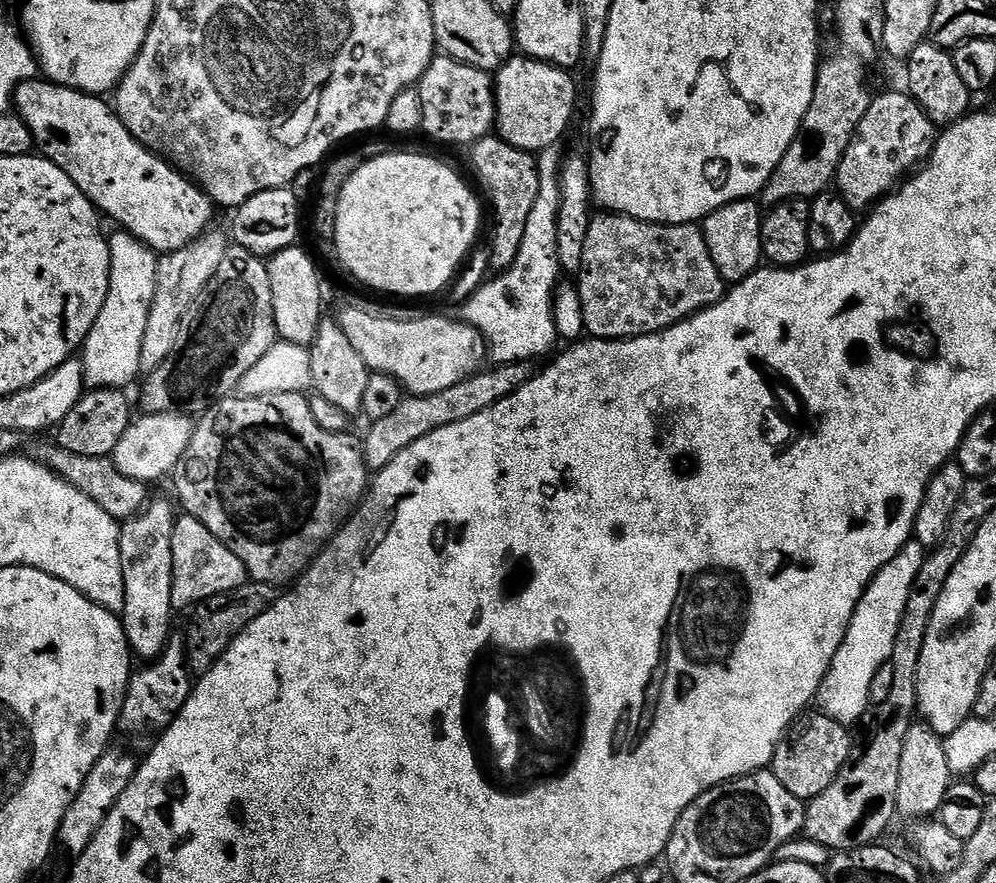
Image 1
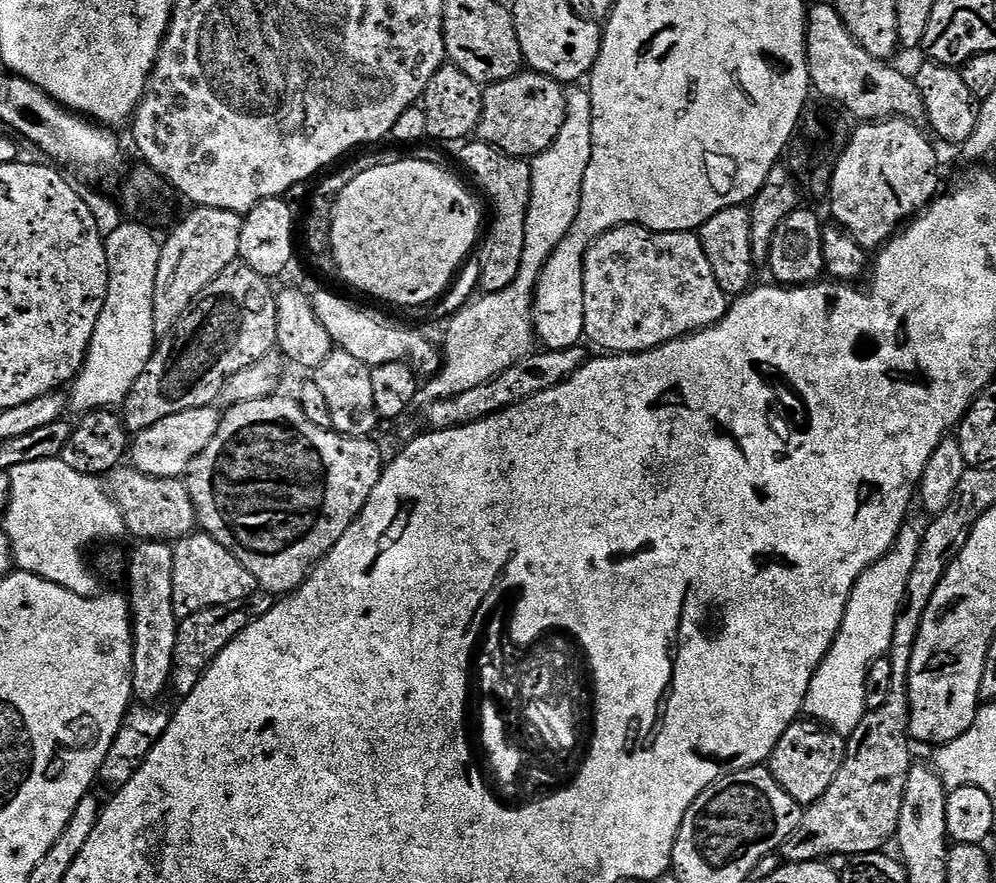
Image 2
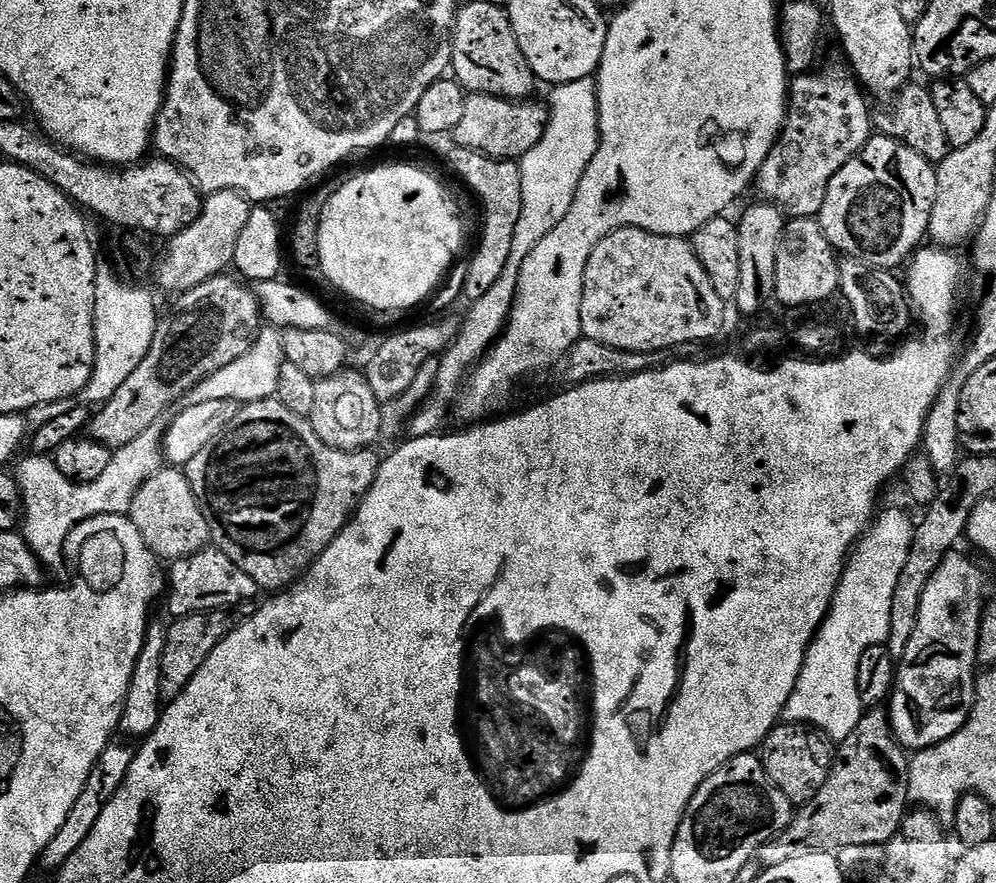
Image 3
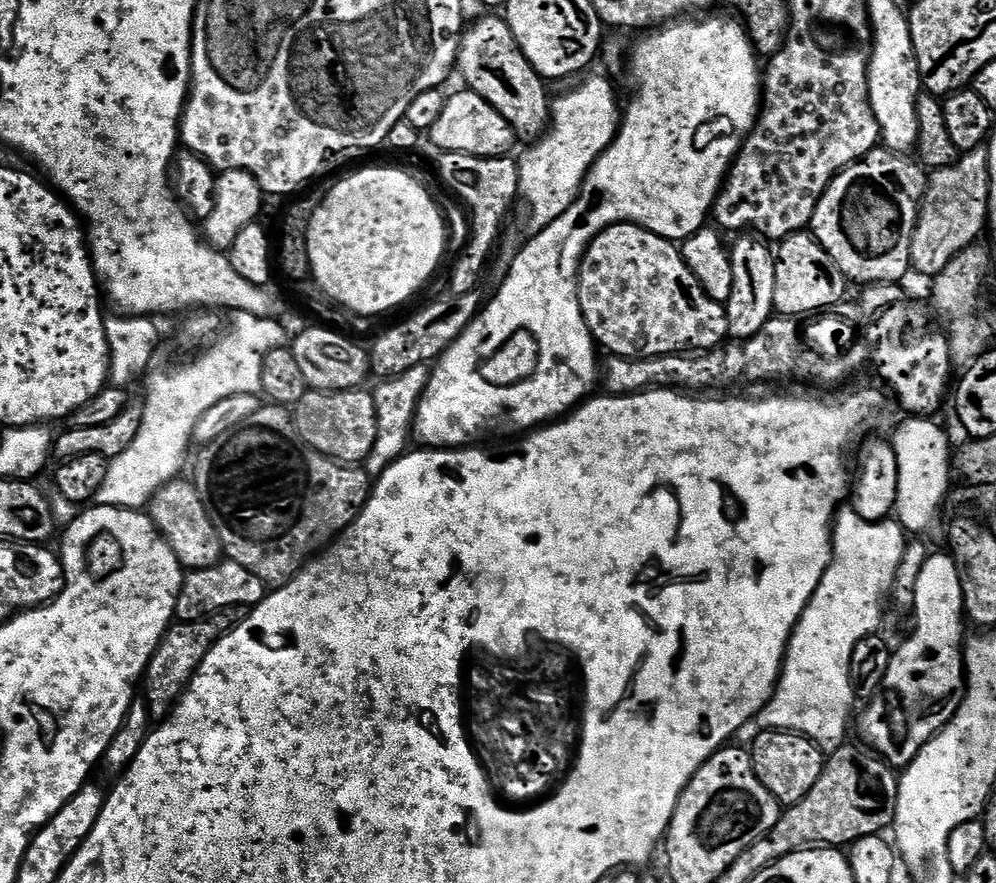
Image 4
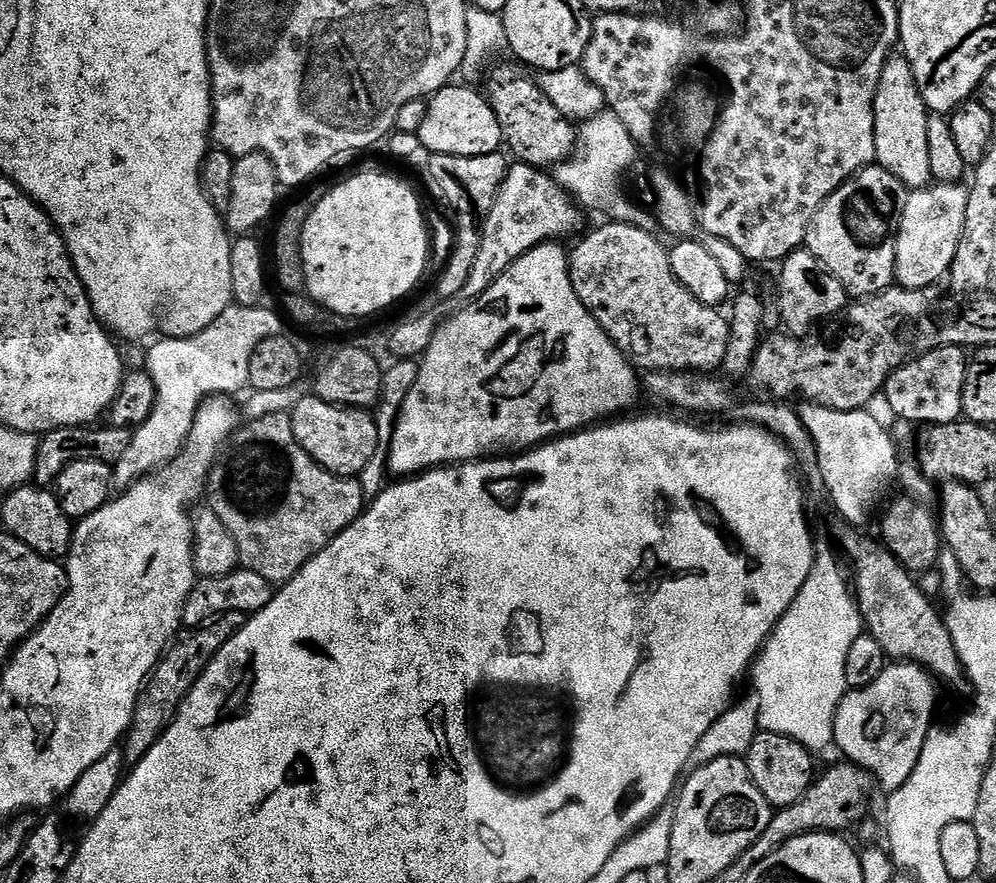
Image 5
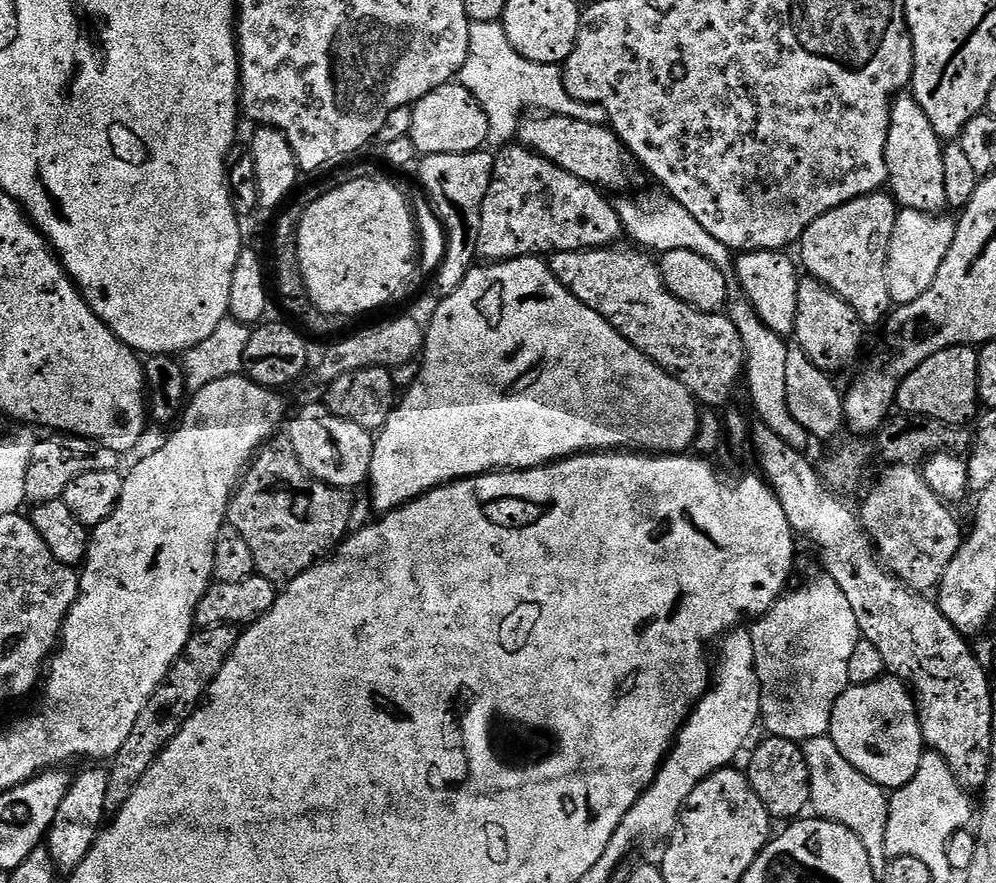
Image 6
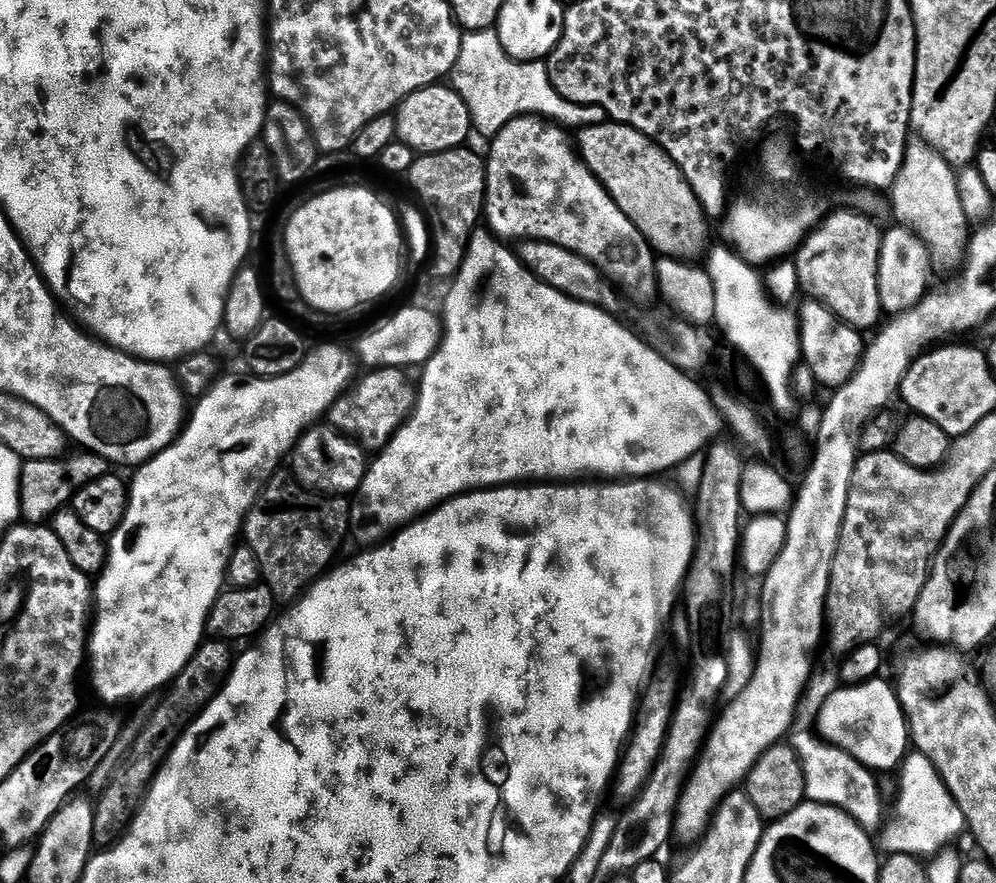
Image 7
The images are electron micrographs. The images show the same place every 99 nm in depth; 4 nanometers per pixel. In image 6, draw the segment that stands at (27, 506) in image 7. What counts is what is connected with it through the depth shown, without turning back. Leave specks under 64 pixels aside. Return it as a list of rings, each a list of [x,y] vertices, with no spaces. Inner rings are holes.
[[[48,434],[45,436],[48,437],[45,440],[38,441],[33,448],[31,445],[30,451],[26,456],[24,465],[24,498],[29,505],[35,506],[61,499],[66,486],[70,486],[70,482],[74,482],[74,478],[78,478],[82,474],[90,474],[90,470],[117,470],[121,467],[121,453],[102,446],[96,440],[87,440],[84,436],[71,434]]]

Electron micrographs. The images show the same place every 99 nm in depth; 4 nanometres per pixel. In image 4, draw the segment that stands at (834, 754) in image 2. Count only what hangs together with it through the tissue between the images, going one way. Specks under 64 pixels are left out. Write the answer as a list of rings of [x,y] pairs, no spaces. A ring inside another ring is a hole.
[[[764,730],[759,733],[753,744],[750,744],[752,754],[752,768],[756,776],[774,794],[776,801],[781,806],[797,804],[814,790],[814,782],[824,773],[825,753],[821,752],[813,740],[799,736],[796,732],[777,732],[775,730]]]

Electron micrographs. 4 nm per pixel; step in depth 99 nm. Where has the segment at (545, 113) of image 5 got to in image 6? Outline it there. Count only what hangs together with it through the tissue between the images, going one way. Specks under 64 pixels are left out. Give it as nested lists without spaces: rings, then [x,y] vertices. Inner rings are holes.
[[[532,114],[521,119],[518,140],[531,152],[574,174],[574,178],[582,178],[587,184],[594,184],[601,190],[624,188],[628,184],[628,172],[624,167],[630,164],[630,153],[611,127],[578,122],[569,116]]]

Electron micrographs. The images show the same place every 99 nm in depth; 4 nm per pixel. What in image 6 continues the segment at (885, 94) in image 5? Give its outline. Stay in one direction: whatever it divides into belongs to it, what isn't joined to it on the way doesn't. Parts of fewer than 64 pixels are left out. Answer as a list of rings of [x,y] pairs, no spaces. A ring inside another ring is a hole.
[[[900,94],[892,101],[890,130],[886,138],[887,187],[901,209],[940,214],[948,208],[946,202],[946,174],[942,170],[944,150],[926,110],[918,106],[915,96]]]

